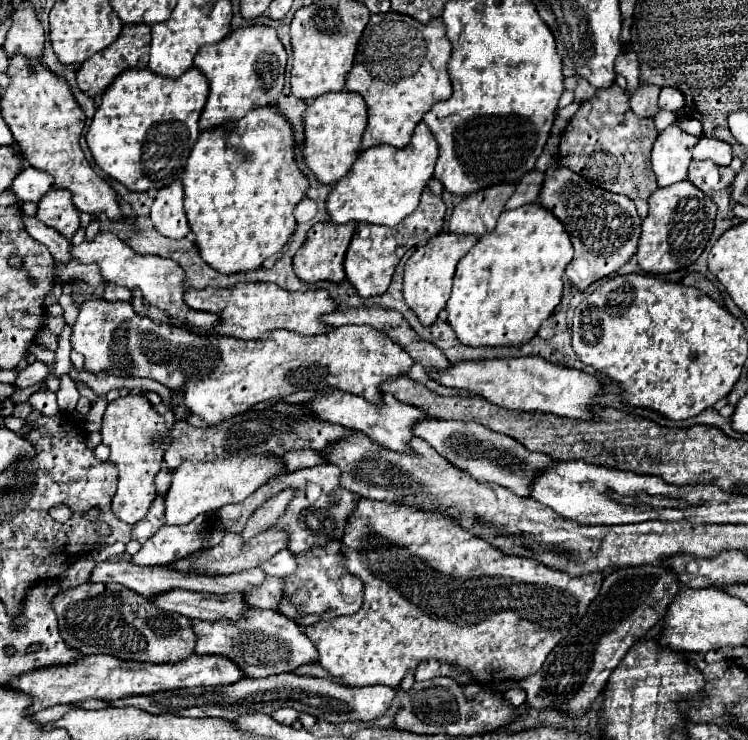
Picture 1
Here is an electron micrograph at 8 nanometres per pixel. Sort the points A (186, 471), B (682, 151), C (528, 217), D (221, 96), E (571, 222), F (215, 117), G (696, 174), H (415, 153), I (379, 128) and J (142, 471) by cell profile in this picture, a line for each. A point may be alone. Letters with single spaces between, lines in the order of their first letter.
A
B
C
D F
E
G
H
I
J

